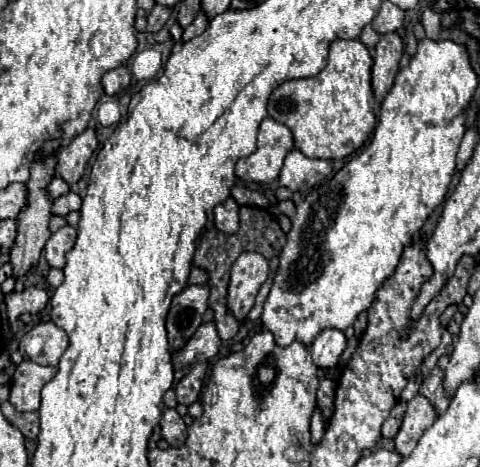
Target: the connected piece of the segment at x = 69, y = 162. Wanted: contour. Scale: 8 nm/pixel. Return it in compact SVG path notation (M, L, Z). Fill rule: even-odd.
M88 127L84 133L76 135L70 145L60 147L56 151L58 157L58 177L62 177L68 185L76 183L86 169L86 163L90 159L90 155L96 151L98 141L96 141L96 133L94 127Z

